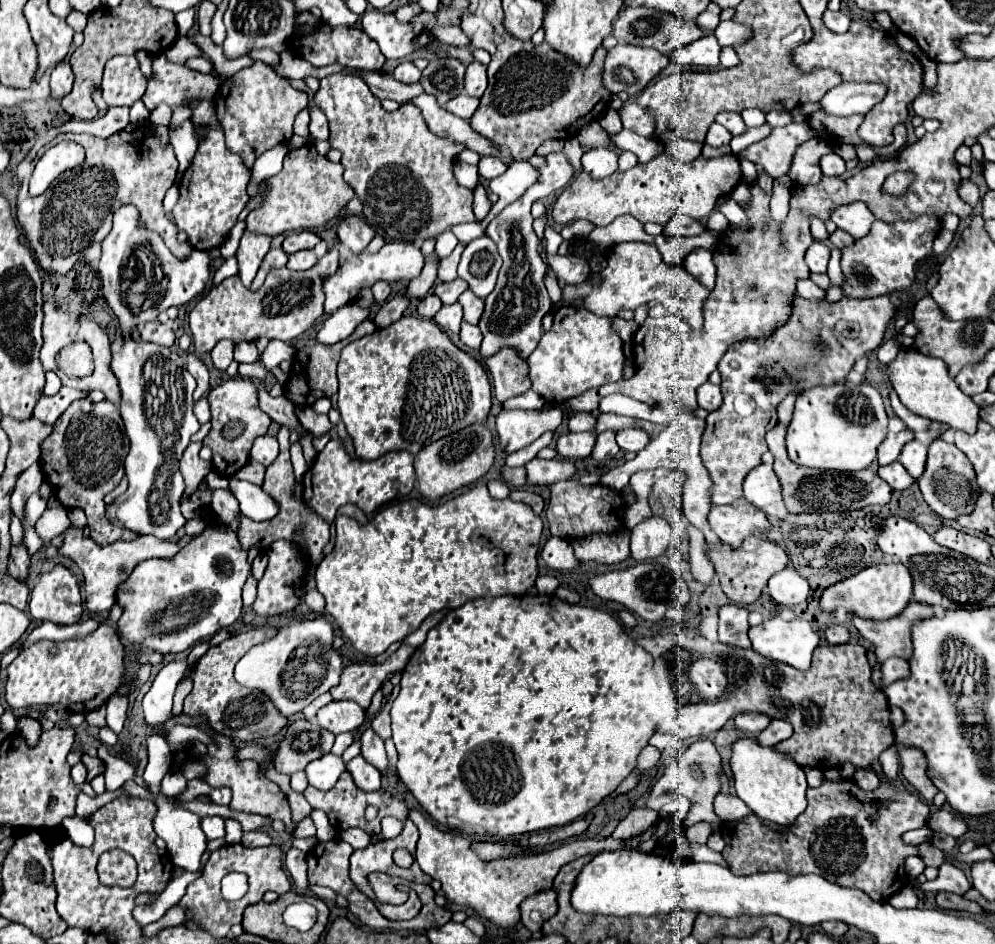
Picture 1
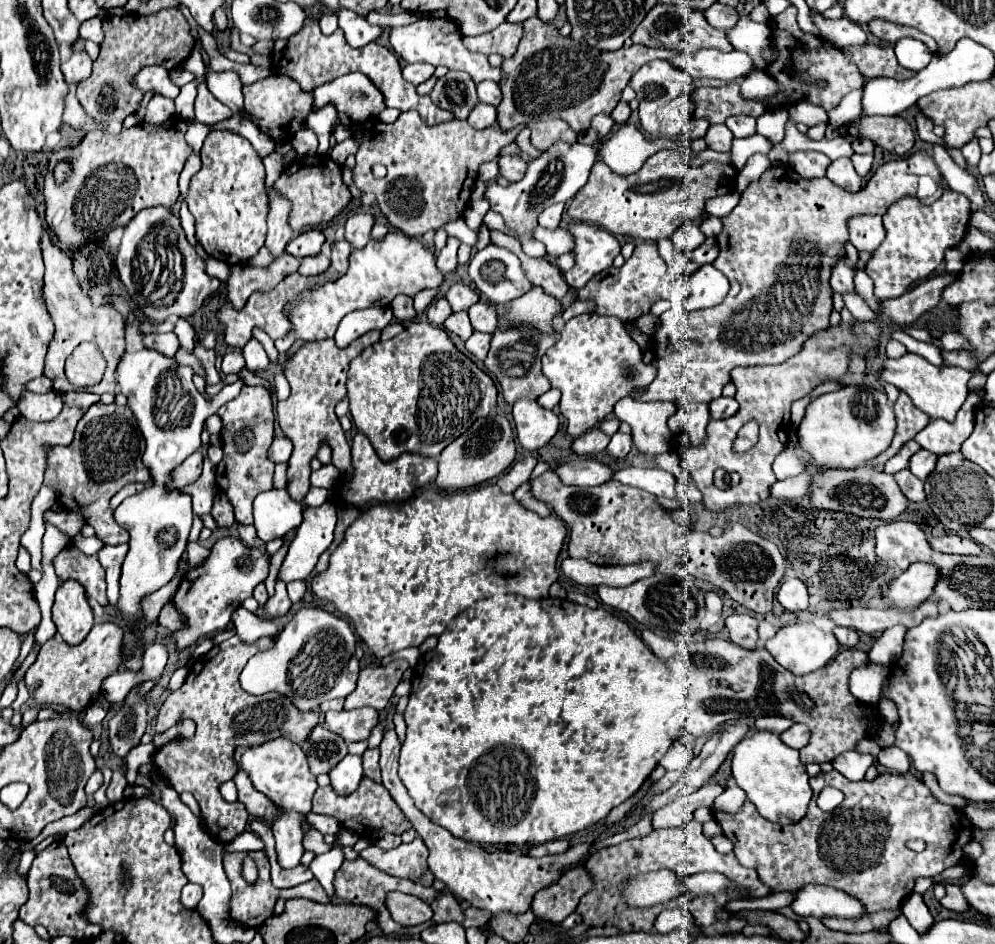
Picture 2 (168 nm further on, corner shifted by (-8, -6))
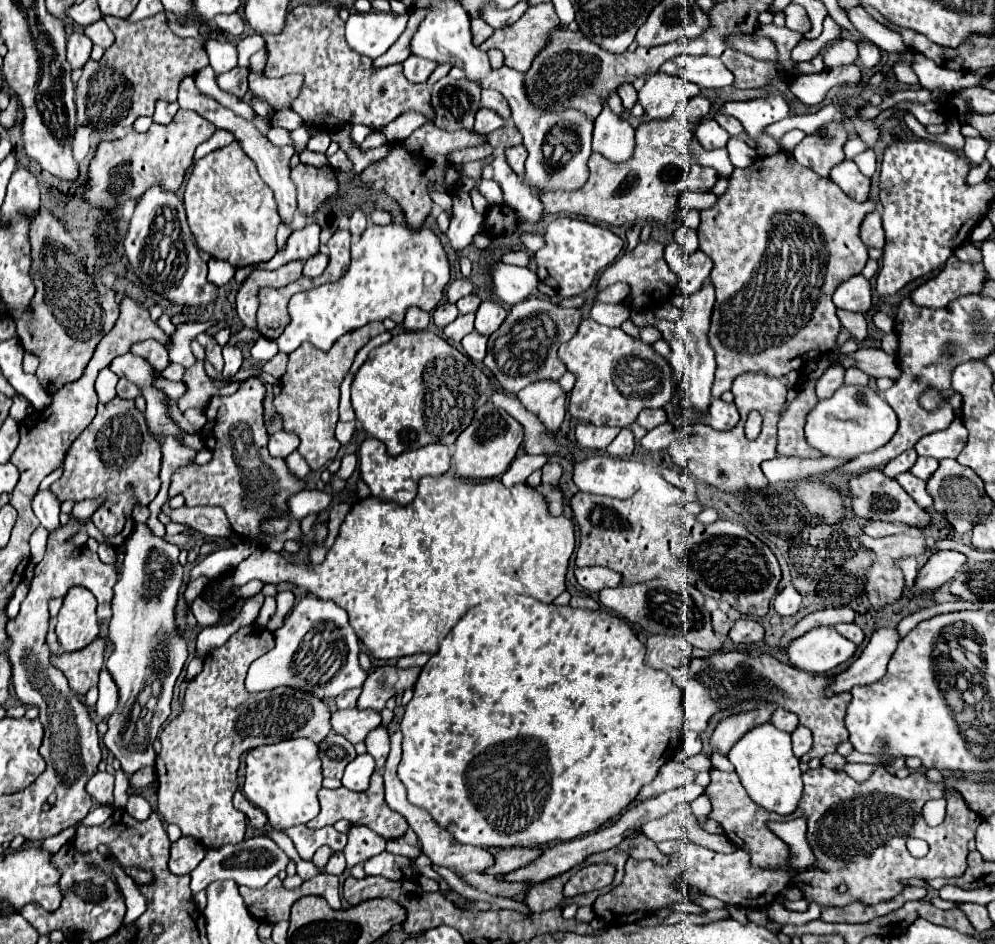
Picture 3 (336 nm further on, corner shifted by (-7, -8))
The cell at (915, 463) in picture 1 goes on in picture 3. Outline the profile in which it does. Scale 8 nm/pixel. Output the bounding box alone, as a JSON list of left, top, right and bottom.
[910,456,938,480]

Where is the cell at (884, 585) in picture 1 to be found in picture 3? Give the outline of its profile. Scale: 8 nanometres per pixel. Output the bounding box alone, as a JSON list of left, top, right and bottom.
[916,550,966,592]

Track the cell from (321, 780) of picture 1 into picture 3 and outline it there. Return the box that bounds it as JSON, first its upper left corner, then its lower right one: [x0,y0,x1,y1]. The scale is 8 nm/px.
[342,754,376,792]

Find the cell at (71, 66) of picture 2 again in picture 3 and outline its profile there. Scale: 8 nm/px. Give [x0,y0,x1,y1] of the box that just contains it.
[68,32,92,68]

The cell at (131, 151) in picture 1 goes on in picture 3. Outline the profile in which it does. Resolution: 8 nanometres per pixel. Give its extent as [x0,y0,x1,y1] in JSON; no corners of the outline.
[84,110,216,208]

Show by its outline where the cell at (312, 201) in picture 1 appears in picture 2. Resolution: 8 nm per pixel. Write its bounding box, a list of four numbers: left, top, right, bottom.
[273,154,351,232]

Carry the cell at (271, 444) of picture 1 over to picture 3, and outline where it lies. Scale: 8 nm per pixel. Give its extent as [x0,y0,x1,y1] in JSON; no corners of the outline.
[268,430,300,458]

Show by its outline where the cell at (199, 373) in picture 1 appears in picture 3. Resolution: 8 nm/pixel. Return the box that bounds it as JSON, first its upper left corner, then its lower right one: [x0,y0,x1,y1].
[196,334,224,372]

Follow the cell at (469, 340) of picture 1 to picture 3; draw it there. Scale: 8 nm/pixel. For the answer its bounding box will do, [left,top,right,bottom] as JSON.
[462,332,488,362]

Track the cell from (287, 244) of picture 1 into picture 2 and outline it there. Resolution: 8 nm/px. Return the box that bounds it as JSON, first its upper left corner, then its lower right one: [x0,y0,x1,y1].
[287,230,325,258]

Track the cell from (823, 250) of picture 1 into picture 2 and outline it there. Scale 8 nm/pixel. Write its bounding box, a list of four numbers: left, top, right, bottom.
[829,260,855,294]

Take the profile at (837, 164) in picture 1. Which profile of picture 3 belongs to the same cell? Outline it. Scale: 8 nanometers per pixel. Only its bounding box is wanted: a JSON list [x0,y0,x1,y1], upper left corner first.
[830,160,870,202]

